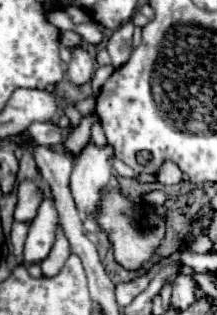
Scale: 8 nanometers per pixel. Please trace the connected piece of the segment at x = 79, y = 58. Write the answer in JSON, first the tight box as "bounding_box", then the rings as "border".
{"bounding_box":[68,47,94,85],"border":[[[76,47],[72,51],[72,61],[68,63],[68,77],[74,85],[84,85],[92,79],[94,73],[94,59],[82,49]]]}

